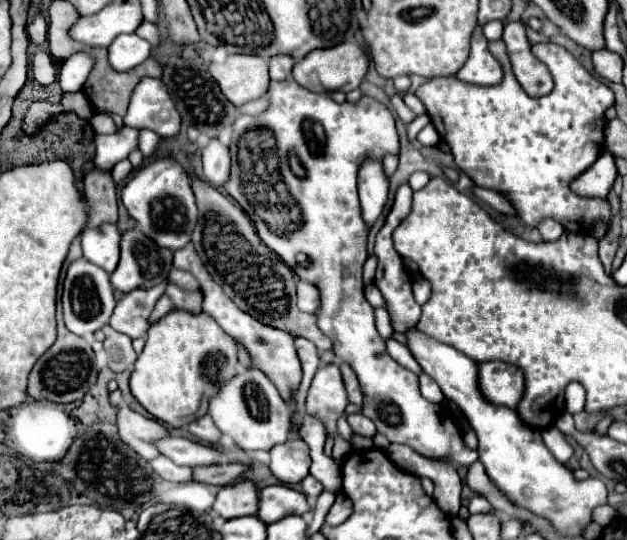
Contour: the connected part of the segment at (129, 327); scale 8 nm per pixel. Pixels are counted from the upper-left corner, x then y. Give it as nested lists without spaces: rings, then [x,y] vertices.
[[[168,280],[164,283],[152,287],[152,289],[134,289],[130,293],[126,293],[118,303],[116,309],[110,317],[110,325],[120,331],[126,333],[130,339],[136,337],[144,337],[146,329],[150,327],[148,317],[156,305],[156,301],[164,295]]]

